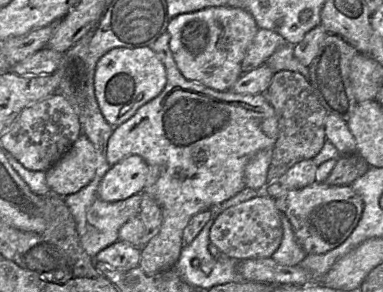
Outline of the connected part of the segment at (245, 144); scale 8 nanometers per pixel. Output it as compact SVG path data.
M165 31L153 43L152 46L149 46L154 50L154 52L157 54L157 56L165 66L167 82L164 89L158 96L142 105L130 119L128 119L121 125L114 127L114 130L107 144L107 160L111 166L130 155L141 156L148 165L149 170L143 192L146 192L154 197L154 199L161 207L163 214L163 223L159 233L155 237L153 237L146 245L143 245L141 247L141 259L139 266L145 273L150 275L175 267L176 263L179 260L181 250L183 248L183 231L190 219L195 214L209 210L212 207L232 198L237 193L242 191L246 187L244 174L247 163L259 151L273 148L279 135L279 122L277 114L264 93L241 94L235 93L232 90L220 91L210 88L204 84L186 79L178 69L174 60L172 51L170 49L170 37L170 34Z

